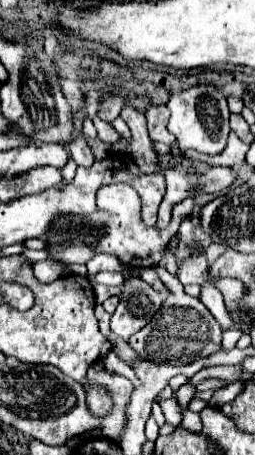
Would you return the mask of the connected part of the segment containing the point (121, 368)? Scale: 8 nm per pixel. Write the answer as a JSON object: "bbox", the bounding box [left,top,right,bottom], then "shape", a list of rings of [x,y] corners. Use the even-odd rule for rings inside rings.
{"bbox":[102,351,142,387],"shape":[[[110,351],[104,359],[102,359],[102,363],[104,363],[104,367],[108,369],[108,371],[114,371],[114,373],[118,373],[118,375],[124,375],[124,377],[128,377],[130,381],[132,381],[132,385],[134,387],[138,387],[138,385],[142,385],[142,381],[138,379],[138,375],[134,373],[134,369],[130,367],[130,365],[126,365],[114,351]]]}

